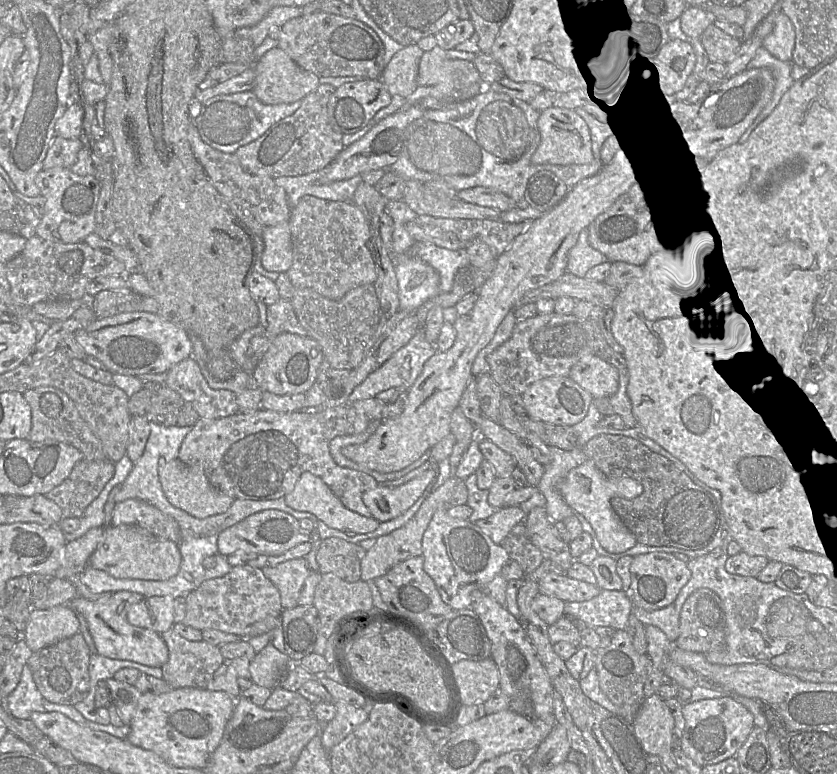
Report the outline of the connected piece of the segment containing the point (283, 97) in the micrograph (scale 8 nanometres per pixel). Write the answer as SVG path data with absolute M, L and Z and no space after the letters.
M279 46L269 49L254 64L253 92L268 105L302 100L320 84L320 78L299 67Z

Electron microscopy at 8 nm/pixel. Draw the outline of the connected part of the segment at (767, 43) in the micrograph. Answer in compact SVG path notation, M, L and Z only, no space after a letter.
M781 11L774 19L772 32L763 39L762 47L777 59L791 62L794 45L795 31L793 24Z

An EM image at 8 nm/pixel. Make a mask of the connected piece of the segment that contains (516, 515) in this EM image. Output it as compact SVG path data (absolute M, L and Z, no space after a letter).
M504 506L488 518L477 520L474 524L487 533L491 539L500 544L510 530L520 522L523 522L527 514L520 506Z

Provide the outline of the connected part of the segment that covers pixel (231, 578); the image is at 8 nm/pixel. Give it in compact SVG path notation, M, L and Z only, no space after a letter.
M234 566L225 576L204 581L186 596L186 615L182 623L200 631L215 629L246 638L246 629L267 616L281 616L280 593L262 569Z

